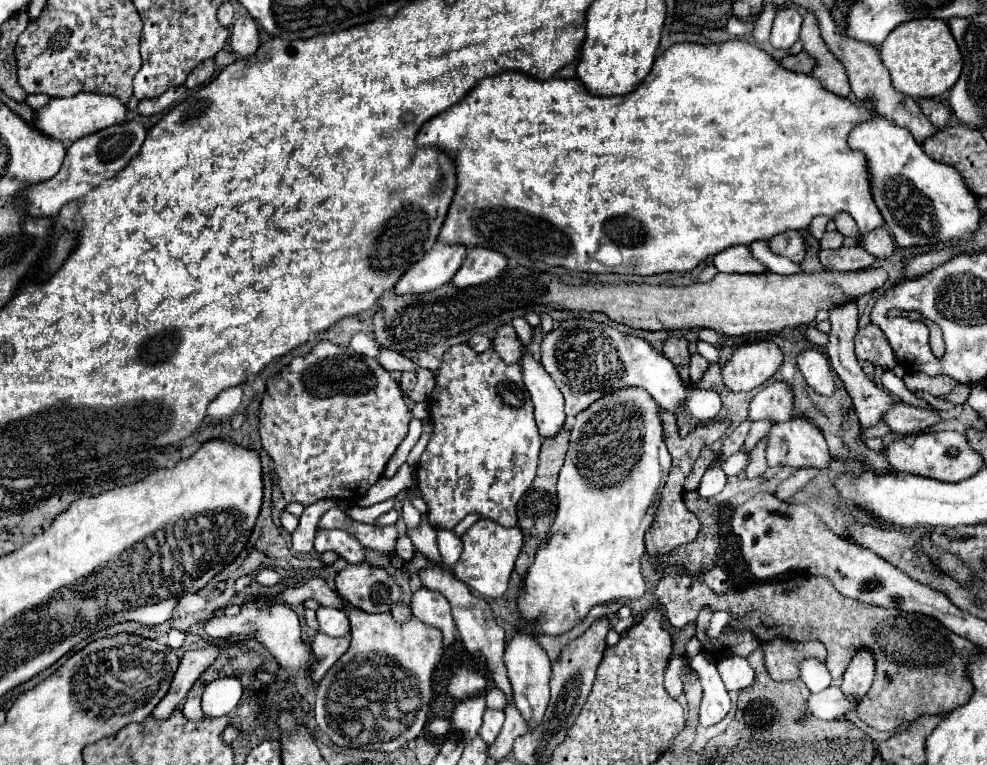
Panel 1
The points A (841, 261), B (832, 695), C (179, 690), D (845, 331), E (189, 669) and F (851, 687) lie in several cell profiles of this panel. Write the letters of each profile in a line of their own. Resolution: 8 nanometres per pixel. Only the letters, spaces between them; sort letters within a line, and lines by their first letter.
A
B
C E
D
F

